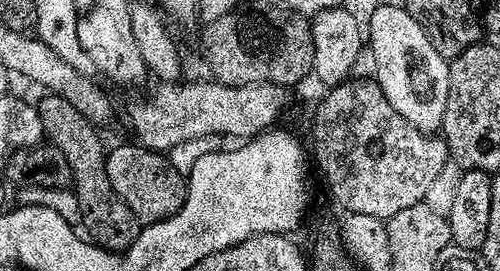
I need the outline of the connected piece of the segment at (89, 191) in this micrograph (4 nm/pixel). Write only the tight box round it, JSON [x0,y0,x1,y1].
[36,93,140,251]

